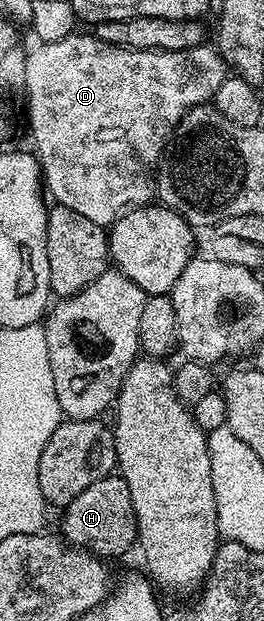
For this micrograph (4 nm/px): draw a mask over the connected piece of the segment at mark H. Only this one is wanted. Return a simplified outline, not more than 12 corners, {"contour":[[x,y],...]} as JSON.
{"contour":[[118,473],[62,508],[62,538],[104,561],[136,546],[137,517]]}

